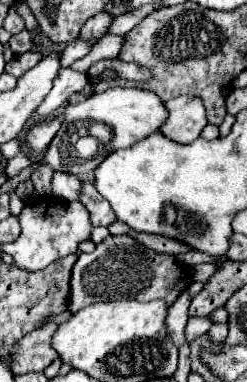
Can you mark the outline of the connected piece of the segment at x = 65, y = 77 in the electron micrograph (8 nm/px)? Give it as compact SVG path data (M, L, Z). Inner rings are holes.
M59 70L57 74L57 82L55 86L51 88L51 92L45 96L43 104L39 106L39 114L45 114L45 118L53 116L55 110L63 108L67 98L75 92L79 92L85 84L89 82L89 78L83 74L83 72L77 72L77 70Z

